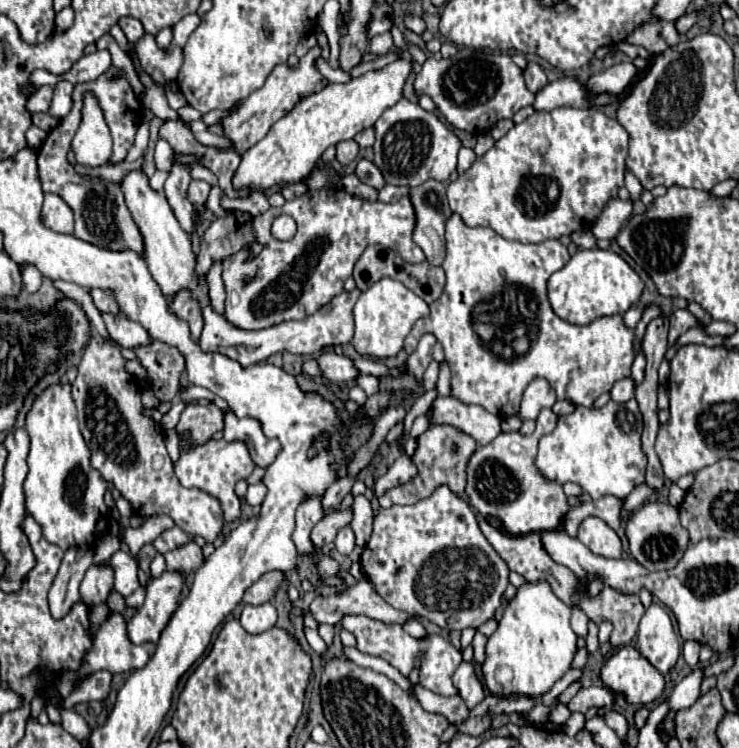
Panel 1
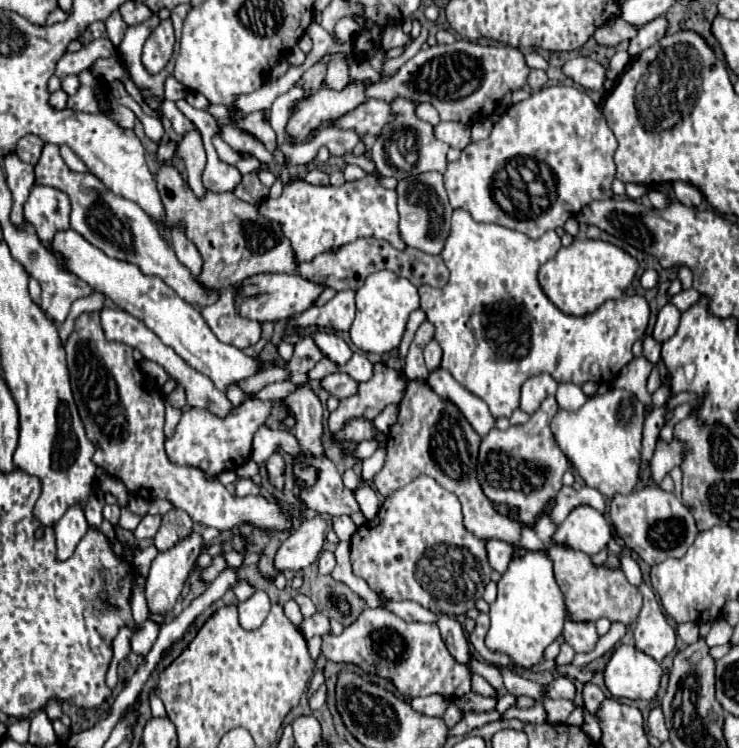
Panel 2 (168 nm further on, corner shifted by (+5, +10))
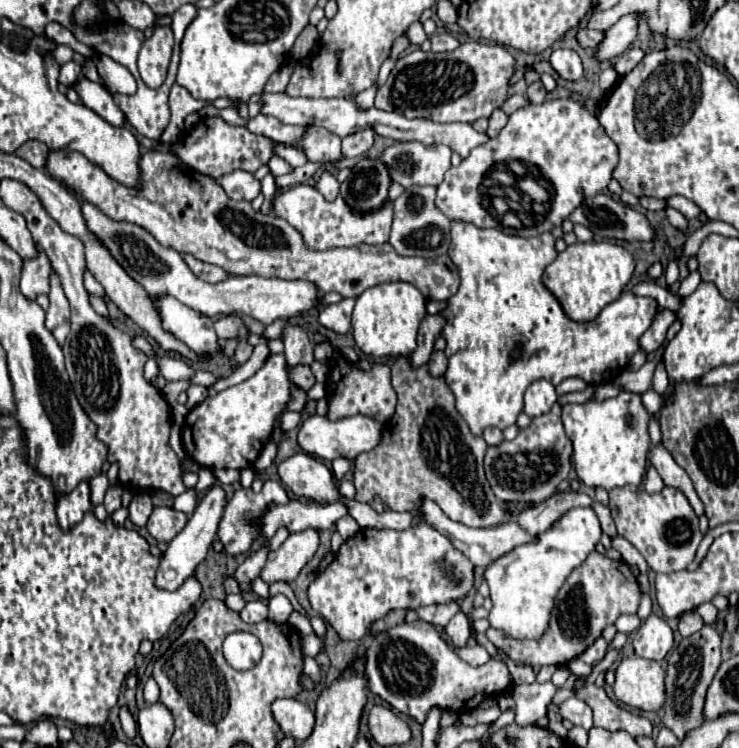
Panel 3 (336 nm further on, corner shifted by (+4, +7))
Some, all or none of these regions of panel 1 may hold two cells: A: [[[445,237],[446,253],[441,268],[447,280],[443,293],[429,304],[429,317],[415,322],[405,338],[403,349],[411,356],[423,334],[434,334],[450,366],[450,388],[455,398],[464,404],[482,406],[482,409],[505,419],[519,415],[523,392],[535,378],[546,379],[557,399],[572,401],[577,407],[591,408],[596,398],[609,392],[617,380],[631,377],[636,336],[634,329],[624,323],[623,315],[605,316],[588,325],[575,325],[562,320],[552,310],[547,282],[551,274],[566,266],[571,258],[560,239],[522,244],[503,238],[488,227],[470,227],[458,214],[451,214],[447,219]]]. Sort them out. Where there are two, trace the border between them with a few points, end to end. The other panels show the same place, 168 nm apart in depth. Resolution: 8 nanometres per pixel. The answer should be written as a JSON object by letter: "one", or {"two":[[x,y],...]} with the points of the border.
{"A":"one"}

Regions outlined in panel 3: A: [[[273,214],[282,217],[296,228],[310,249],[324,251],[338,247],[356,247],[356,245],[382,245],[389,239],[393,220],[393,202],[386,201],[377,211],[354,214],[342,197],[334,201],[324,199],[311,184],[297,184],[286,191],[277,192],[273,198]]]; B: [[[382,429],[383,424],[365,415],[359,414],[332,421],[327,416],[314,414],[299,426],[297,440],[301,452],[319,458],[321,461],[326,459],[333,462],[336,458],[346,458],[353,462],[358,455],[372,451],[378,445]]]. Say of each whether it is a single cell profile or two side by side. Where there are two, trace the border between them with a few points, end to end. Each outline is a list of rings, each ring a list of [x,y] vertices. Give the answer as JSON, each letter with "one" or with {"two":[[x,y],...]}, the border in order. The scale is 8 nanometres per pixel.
{"A":"one","B":"one"}

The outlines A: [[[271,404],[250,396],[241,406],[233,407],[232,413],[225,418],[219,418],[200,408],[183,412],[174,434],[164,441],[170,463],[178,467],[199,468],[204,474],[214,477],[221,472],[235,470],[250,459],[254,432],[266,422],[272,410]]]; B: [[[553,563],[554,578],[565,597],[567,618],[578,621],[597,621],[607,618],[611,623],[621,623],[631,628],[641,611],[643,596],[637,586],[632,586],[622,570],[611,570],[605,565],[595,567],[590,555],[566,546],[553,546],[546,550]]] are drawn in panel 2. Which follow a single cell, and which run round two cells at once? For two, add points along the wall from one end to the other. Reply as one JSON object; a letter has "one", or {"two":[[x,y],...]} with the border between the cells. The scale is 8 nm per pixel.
{"A":"one","B":"one"}

